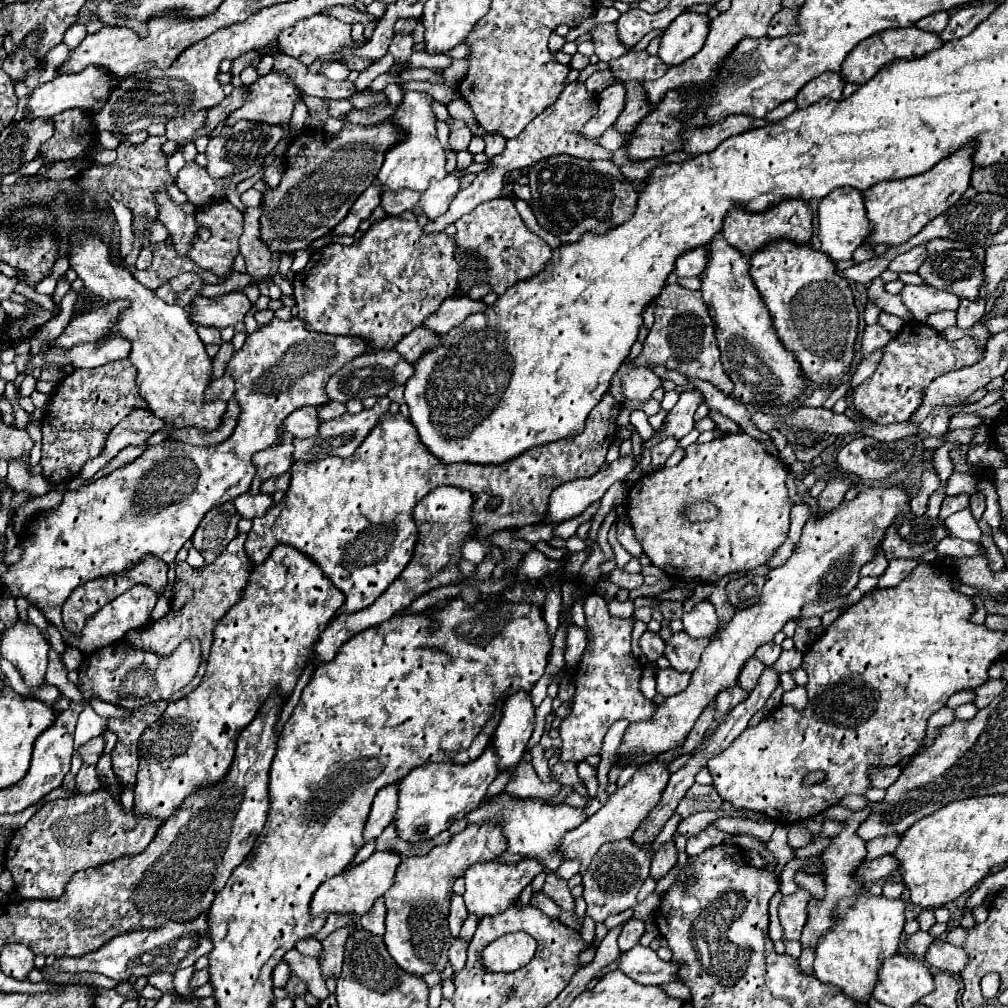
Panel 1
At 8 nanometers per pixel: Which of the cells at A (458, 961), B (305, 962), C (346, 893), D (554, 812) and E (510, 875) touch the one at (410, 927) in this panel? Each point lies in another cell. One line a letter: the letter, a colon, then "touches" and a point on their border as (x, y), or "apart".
A: touches (448, 950)
B: apart
C: touches (393, 878)
D: touches (499, 824)
E: touches (477, 863)

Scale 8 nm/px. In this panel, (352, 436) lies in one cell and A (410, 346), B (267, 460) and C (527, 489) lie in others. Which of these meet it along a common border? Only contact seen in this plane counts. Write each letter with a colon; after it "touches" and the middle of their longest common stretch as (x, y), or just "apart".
A: apart
B: touches (292, 450)
C: touches (358, 446)

